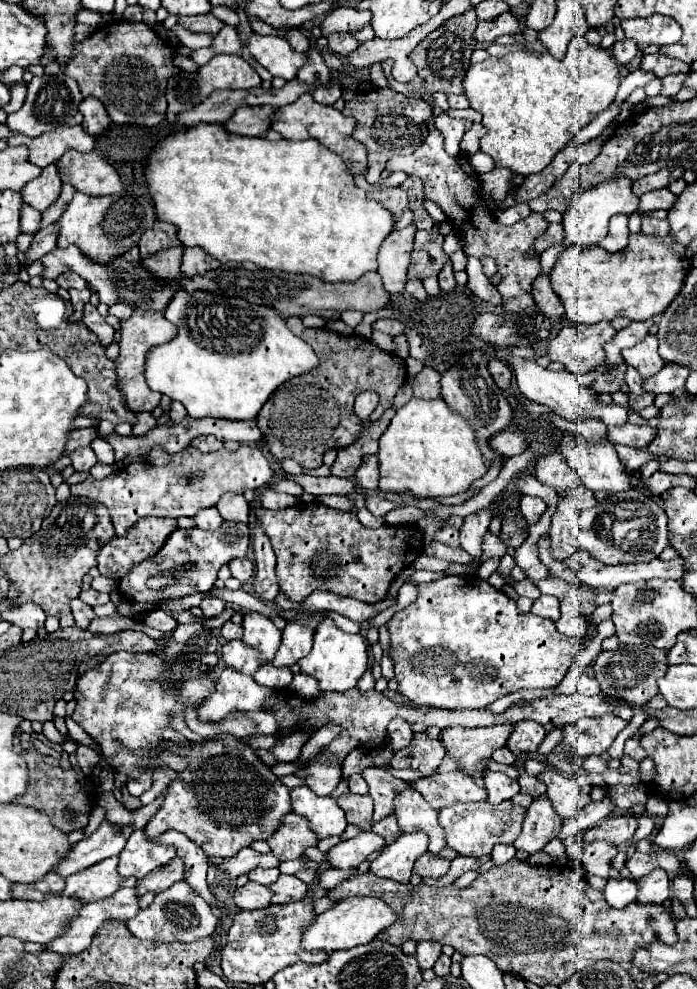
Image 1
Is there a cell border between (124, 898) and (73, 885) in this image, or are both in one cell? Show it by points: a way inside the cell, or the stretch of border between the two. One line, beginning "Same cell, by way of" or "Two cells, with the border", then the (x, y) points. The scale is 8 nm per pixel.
Two cells, with the border (82, 905), (110, 897), (119, 889), (135, 886)

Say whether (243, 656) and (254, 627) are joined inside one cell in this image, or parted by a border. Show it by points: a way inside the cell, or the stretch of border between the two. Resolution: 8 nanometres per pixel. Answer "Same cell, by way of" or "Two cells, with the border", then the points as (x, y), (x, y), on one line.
Two cells, with the border (241, 640), (244, 646), (249, 646), (253, 649), (256, 649), (260, 666)

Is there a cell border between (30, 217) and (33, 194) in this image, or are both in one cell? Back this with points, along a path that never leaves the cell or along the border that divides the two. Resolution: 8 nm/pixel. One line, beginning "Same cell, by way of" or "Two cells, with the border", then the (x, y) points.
Two cells, with the border (24, 204), (29, 204), (31, 205), (31, 207), (37, 209), (37, 211), (42, 212)

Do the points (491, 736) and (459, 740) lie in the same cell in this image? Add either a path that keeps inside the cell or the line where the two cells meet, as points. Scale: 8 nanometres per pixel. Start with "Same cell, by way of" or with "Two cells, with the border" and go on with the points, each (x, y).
Same cell, by way of (467, 744)

